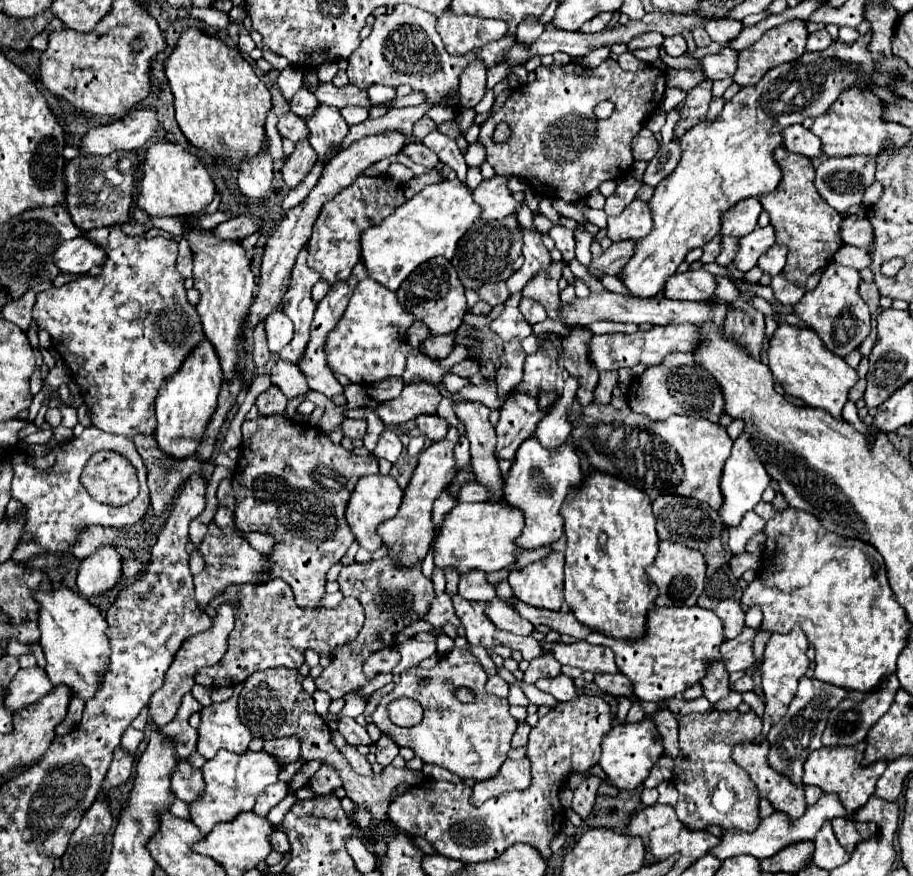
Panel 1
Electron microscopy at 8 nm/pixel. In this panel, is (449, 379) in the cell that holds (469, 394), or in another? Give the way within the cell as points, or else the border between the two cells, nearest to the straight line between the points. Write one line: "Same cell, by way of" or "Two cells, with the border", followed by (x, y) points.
Two cells, with the border (443, 381), (445, 389), (448, 389), (449, 393), (456, 393), (457, 391), (464, 389), (464, 386), (471, 384)

